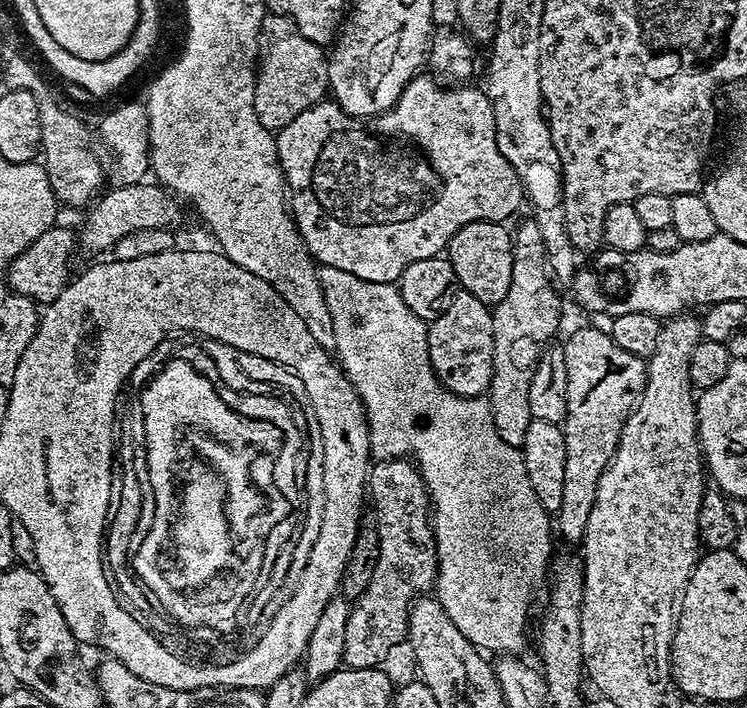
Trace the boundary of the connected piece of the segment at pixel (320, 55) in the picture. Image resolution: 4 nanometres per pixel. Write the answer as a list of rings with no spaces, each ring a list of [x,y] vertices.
[[[265,14],[260,23],[260,47],[256,65],[256,85],[254,86],[254,114],[258,114],[258,122],[269,130],[284,128],[302,110],[312,108],[329,95],[328,56],[319,44],[310,42],[298,30],[298,26],[288,16]]]

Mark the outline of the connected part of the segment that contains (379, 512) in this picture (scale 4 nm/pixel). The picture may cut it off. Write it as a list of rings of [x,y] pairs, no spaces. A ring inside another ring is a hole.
[[[380,458],[375,461],[368,469],[368,486],[367,495],[376,499],[376,520],[374,527],[380,533],[380,557],[374,566],[374,578],[370,578],[370,584],[366,586],[366,590],[351,605],[348,621],[346,622],[346,646],[344,647],[343,663],[350,668],[374,668],[383,665],[384,659],[395,650],[399,644],[405,643],[408,635],[408,611],[412,609],[412,602],[421,594],[428,594],[433,591],[436,583],[436,535],[432,533],[432,518],[430,515],[430,501],[428,499],[428,487],[424,484],[424,479],[420,477],[420,469],[415,463],[408,458]]]

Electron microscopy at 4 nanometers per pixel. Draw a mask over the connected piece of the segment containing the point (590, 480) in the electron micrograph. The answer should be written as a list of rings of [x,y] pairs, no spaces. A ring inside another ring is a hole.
[[[580,328],[577,332],[572,332],[568,336],[568,341],[563,341],[564,361],[566,362],[566,418],[562,425],[564,429],[564,437],[566,438],[566,478],[562,482],[562,506],[559,512],[554,516],[554,528],[564,540],[569,540],[570,543],[579,545],[584,538],[586,530],[586,522],[590,522],[590,510],[594,506],[594,498],[598,490],[598,478],[606,470],[606,466],[612,460],[614,450],[620,441],[622,434],[622,426],[626,422],[626,418],[632,413],[632,409],[636,406],[636,401],[640,399],[640,391],[644,389],[644,378],[646,375],[646,360],[642,357],[635,356],[629,350],[624,350],[622,346],[618,346],[612,337],[604,328]]]

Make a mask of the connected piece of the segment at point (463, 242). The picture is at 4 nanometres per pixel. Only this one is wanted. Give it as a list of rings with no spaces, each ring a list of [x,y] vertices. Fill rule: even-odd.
[[[479,220],[462,226],[454,234],[454,238],[446,249],[446,258],[454,266],[456,283],[465,288],[477,305],[494,306],[506,298],[506,290],[510,290],[510,270],[514,270],[512,257],[513,233],[504,229],[503,223],[495,220]]]

